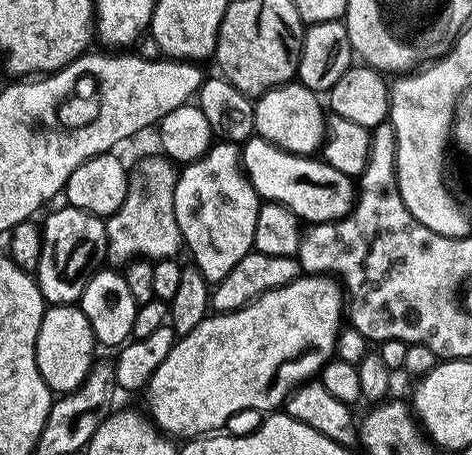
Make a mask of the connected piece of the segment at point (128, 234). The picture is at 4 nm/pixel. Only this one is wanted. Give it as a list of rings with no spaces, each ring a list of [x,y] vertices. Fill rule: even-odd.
[[[165,157],[146,159],[142,163],[142,188],[126,194],[124,205],[105,220],[106,246],[109,258],[119,259],[125,265],[135,259],[169,259],[183,250],[182,234],[176,225],[174,212],[175,168]],[[171,167],[171,168],[170,168]]]

